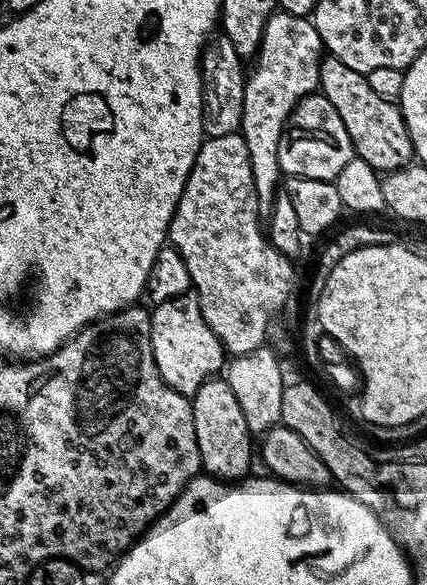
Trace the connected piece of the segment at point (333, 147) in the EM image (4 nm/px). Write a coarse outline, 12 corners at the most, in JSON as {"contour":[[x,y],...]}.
{"contour":[[322,94],[291,111],[279,145],[287,178],[334,182],[356,155]]}

